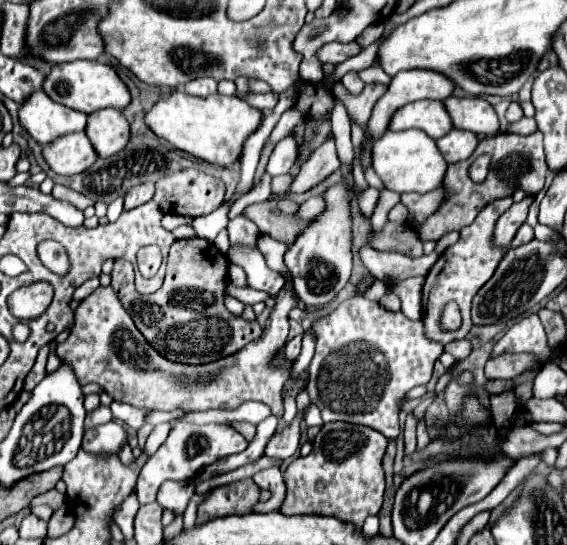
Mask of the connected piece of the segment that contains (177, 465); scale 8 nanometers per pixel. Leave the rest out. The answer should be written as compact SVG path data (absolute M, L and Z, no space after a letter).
M176 423L168 435L168 439L164 441L164 445L144 463L140 475L138 475L138 485L136 485L136 495L138 501L144 503L152 503L156 499L158 487L166 481L166 479L190 479L194 477L202 467L218 461L224 455L232 455L232 453L242 453L248 447L248 441L234 431L228 425L190 425L190 423Z

